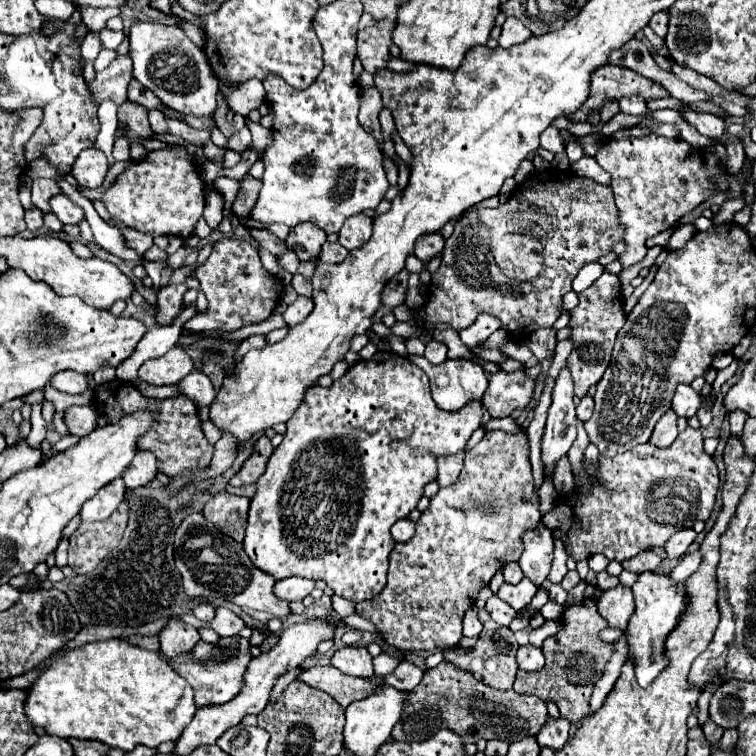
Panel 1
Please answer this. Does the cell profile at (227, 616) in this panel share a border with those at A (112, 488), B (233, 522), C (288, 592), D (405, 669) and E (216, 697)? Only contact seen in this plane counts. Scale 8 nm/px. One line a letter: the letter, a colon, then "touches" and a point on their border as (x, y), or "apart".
A: apart
B: apart
C: apart
D: apart
E: touches (228, 636)

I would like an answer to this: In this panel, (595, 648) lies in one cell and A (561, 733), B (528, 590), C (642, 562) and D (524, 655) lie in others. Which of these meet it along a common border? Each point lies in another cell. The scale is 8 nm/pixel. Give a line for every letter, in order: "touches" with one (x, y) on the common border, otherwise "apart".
A: touches (566, 719)
B: apart
C: apart
D: touches (537, 669)

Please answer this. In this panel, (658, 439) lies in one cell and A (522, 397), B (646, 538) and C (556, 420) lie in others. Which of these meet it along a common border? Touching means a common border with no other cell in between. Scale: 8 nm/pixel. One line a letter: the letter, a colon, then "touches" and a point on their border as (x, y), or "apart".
A: apart
B: touches (664, 447)
C: apart

